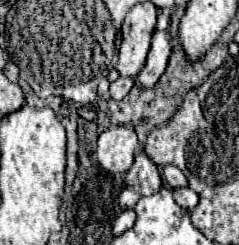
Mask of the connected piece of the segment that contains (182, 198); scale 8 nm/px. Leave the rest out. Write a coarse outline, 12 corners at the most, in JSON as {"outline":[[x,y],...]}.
{"outline":[[176,187],[174,199],[182,209],[192,211],[198,193],[190,187]]}

